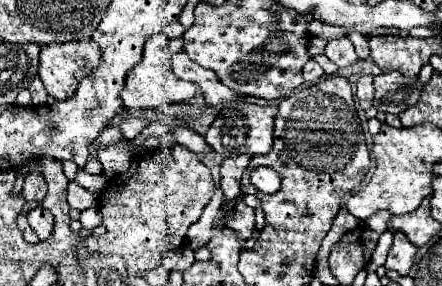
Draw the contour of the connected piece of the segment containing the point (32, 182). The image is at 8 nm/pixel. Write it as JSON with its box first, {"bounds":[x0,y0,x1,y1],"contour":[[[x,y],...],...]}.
{"bounds":[22,172,46,202],"contour":[[[36,172],[28,174],[24,178],[24,188],[22,188],[22,196],[26,198],[26,202],[42,202],[46,196],[46,184],[44,178]]]}

